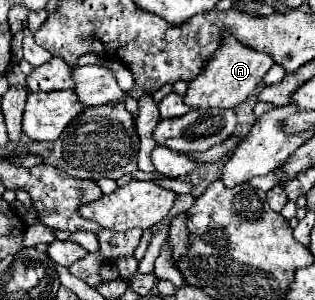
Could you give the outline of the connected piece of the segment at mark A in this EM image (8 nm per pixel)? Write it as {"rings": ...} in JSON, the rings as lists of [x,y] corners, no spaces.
{"rings":[[[223,30],[221,48],[211,56],[201,74],[189,82],[189,90],[185,94],[185,104],[191,108],[235,108],[245,102],[247,96],[261,84],[267,70],[273,66],[273,56],[265,52],[257,52],[245,44],[241,44],[231,32]]]}

